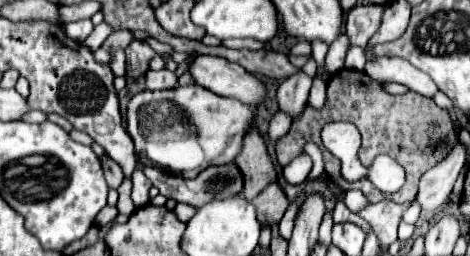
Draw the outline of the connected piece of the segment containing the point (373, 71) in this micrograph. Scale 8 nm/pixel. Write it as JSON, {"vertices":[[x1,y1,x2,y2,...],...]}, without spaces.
{"vertices":[[378,58,376,62,366,62,366,74,370,78,376,78,378,82,400,82,412,92,418,92,422,96,432,98,438,88,434,82,422,74,418,68,410,66,410,62,402,58]]}

